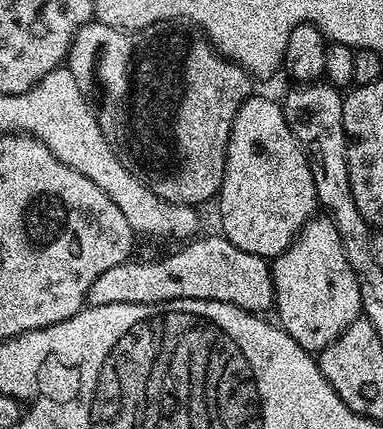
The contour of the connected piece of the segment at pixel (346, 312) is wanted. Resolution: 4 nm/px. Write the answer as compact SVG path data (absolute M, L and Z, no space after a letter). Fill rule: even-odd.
M313 217L296 234L296 239L281 255L271 260L274 281L274 315L278 326L302 349L313 353L325 351L344 330L361 318L358 277L342 253L342 241L331 219Z

